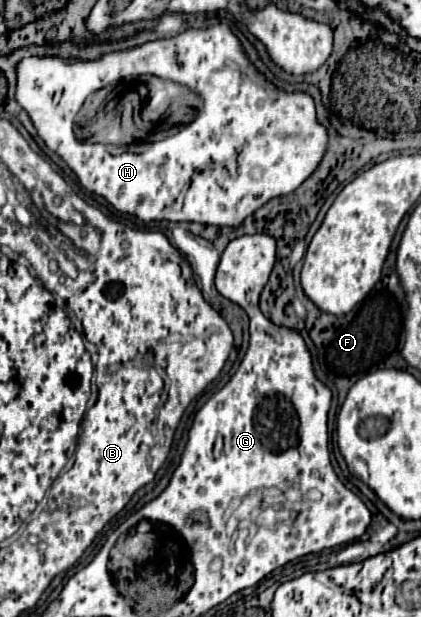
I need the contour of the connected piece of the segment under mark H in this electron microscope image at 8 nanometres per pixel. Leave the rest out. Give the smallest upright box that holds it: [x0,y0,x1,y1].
[16,24,326,226]

